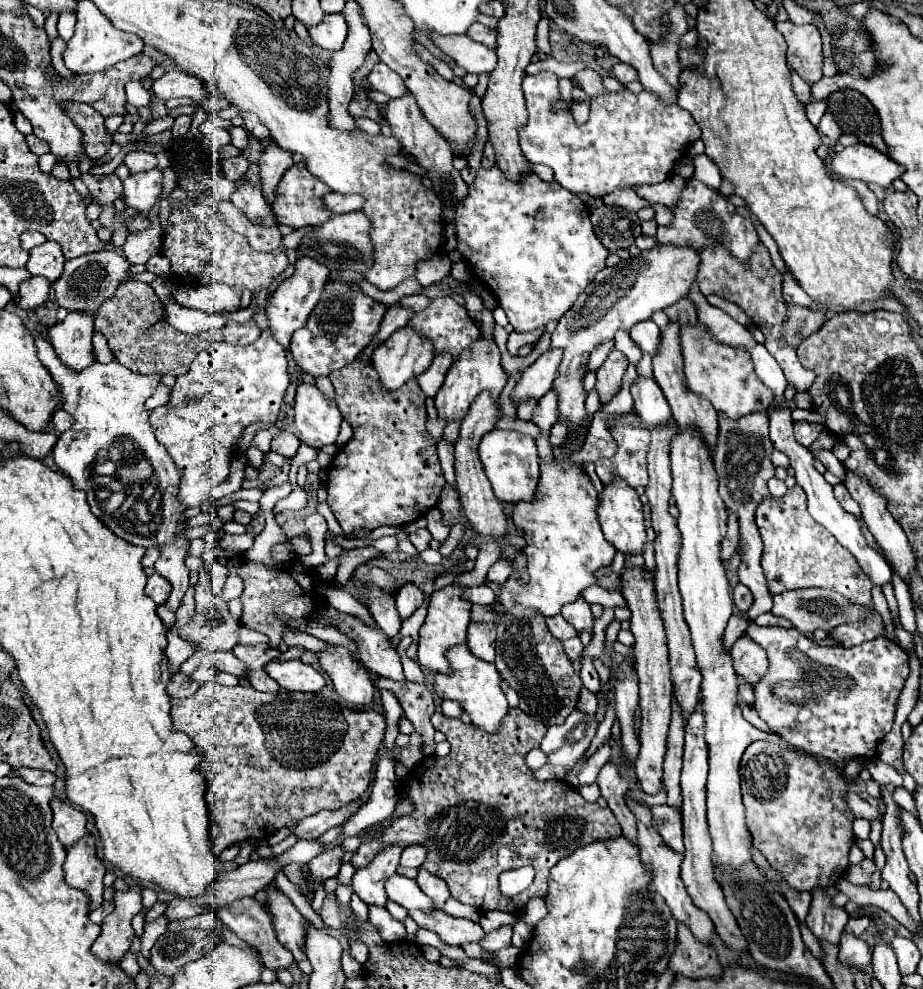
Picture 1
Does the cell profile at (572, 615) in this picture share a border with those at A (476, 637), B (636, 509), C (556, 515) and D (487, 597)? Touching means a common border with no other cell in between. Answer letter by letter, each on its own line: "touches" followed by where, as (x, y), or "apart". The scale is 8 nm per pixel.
A: apart
B: apart
C: touches (568, 603)
D: apart

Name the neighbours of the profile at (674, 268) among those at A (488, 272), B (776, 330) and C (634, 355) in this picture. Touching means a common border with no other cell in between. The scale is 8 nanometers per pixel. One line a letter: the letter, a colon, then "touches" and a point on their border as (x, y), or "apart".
A: touches (579, 294)
B: touches (698, 264)
C: touches (618, 329)

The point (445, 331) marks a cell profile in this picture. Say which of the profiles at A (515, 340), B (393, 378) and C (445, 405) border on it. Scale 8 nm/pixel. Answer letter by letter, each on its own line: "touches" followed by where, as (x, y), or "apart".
A: apart
B: touches (422, 338)
C: touches (466, 349)

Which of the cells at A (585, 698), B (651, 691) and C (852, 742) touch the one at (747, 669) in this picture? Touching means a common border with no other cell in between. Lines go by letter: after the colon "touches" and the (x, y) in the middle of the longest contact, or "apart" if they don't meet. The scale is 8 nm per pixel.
A: apart
B: apart
C: touches (765, 653)

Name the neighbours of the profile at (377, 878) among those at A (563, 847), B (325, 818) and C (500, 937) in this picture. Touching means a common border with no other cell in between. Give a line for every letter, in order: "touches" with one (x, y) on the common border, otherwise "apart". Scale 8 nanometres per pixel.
A: touches (378, 853)
B: apart
C: apart

